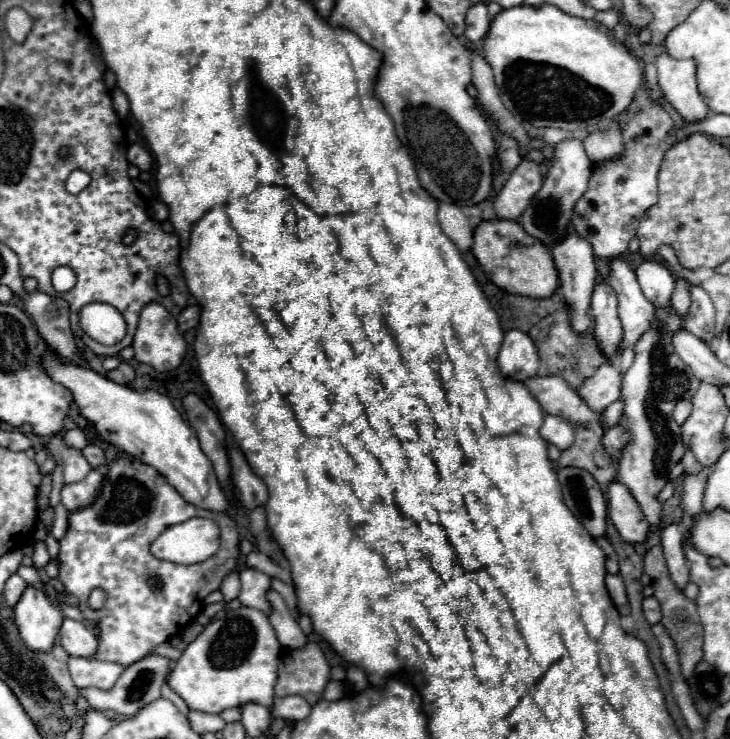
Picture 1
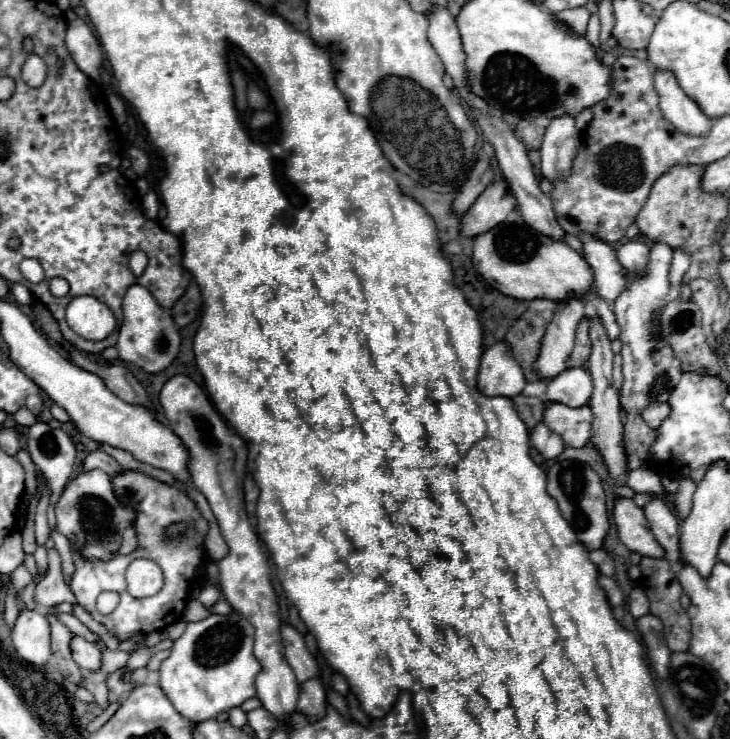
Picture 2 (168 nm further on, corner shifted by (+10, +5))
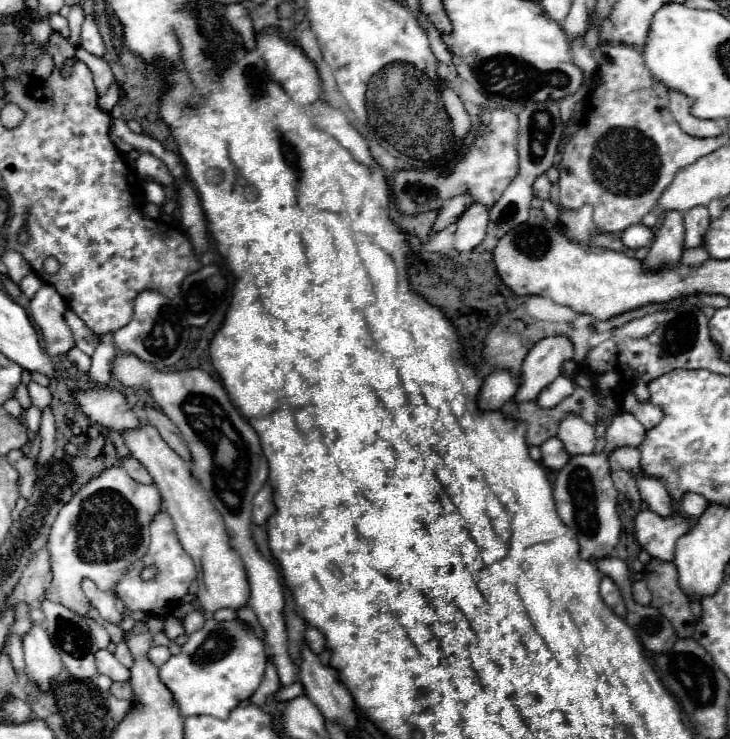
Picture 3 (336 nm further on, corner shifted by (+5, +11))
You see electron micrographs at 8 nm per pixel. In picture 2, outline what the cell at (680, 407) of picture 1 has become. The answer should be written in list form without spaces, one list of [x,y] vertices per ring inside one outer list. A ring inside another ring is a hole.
[[[654,402],[648,408],[644,408],[642,418],[650,428],[658,428],[668,414],[670,414],[670,406],[666,402]]]

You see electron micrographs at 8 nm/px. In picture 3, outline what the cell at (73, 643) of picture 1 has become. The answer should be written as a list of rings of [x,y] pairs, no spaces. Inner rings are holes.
[[[97,650],[95,652],[95,662],[99,674],[109,676],[113,682],[125,682],[131,678],[131,672],[117,662],[117,658],[109,650]]]

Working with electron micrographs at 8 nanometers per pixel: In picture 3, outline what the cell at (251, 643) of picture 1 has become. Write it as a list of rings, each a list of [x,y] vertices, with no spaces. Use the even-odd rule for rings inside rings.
[[[207,620],[203,628],[193,632],[189,640],[181,646],[181,652],[171,656],[161,668],[159,678],[161,682],[171,690],[181,716],[213,716],[213,718],[227,718],[229,712],[243,700],[249,700],[249,696],[257,690],[257,686],[263,680],[267,668],[267,654],[263,640],[245,624],[239,620],[219,622],[219,620]]]

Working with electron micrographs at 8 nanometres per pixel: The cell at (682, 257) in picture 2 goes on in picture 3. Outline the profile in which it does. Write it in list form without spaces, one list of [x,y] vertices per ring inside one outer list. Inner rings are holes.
[[[695,206],[685,214],[685,242],[683,248],[691,250],[691,248],[699,248],[703,244],[703,236],[707,234],[711,224],[709,212],[705,206]]]

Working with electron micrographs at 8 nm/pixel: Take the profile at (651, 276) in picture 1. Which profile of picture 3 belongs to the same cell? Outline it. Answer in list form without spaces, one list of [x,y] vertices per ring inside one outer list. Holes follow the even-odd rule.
[[[635,224],[631,228],[627,228],[623,234],[621,234],[621,240],[627,248],[631,250],[639,250],[639,248],[649,248],[653,244],[653,230],[643,226],[643,224]]]

